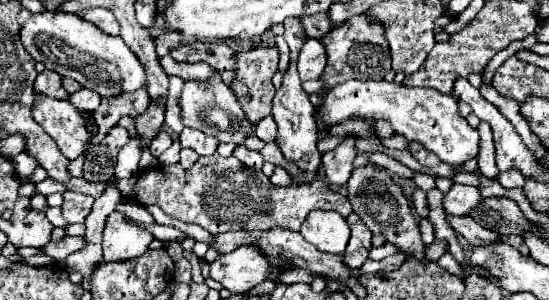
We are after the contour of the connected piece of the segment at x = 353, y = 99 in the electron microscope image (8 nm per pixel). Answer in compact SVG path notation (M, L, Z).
M351 79L335 85L321 95L321 105L315 107L317 119L331 127L347 119L369 119L389 121L393 131L407 137L409 141L423 143L441 161L449 165L463 165L467 159L477 157L479 133L469 127L465 117L459 113L457 101L451 95L443 95L429 87L405 87L387 81L359 81Z

